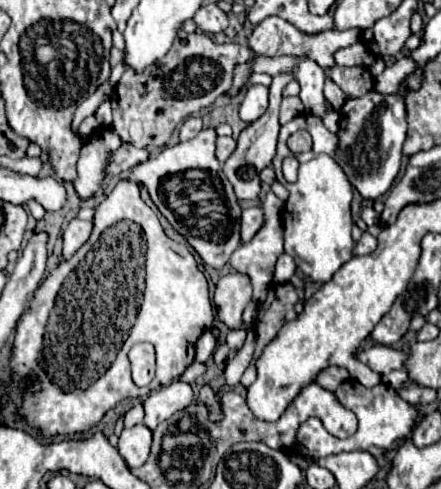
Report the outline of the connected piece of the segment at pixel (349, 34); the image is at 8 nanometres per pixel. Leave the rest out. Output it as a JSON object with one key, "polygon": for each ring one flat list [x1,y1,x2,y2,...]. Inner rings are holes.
{"polygon":[[269,16,265,18,257,28,253,28,251,36,249,36,249,48,253,48,255,52,263,54,263,56,307,56,311,60,315,60,319,66,333,66,333,52,345,46,351,46,355,42,359,42,361,32,359,30,325,30,321,34,303,34,301,30,297,30,293,24,289,24,287,20,279,18,279,16]]}

